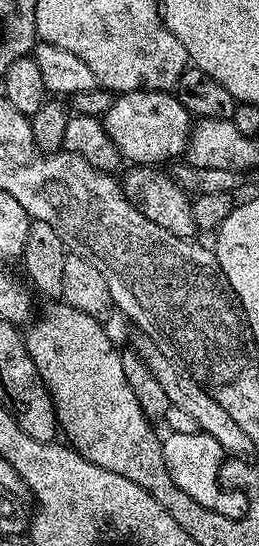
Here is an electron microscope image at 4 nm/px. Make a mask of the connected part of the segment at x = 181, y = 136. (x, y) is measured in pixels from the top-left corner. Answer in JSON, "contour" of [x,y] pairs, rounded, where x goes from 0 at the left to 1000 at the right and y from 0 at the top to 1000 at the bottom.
{"contour":[[[645,167],[463,168],[440,179],[429,200],[413,200],[398,223],[471,293],[514,302],[629,302],[622,299],[649,291],[710,286],[730,267],[734,207],[683,183],[680,172]]]}

